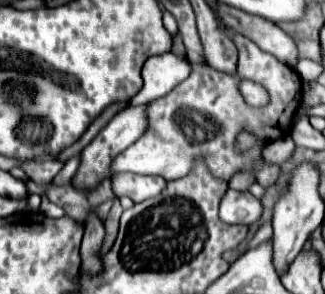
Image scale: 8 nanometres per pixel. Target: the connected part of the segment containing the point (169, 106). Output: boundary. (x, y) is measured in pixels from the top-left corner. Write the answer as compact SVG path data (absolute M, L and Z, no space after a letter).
M236 35L234 43L240 53L238 77L252 79L264 85L272 99L270 105L262 109L248 107L238 91L236 77L224 75L206 65L192 65L192 73L186 81L176 85L168 95L148 103L148 131L124 153L114 157L114 163L110 165L110 177L116 173L138 173L160 175L166 181L180 179L190 171L192 159L202 153L206 157L208 169L220 179L228 181L240 169L254 169L256 181L262 187L268 187L276 181L278 167L264 163L258 165L260 149L252 149L248 153L238 155L234 151L234 139L240 129L248 129L254 135L262 137L264 145L268 143L268 139L276 141L284 137L290 131L290 121L302 101L302 79L294 69L282 65L274 55L258 49L244 35Z

